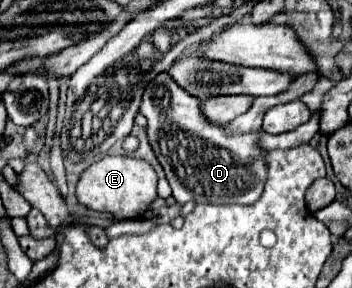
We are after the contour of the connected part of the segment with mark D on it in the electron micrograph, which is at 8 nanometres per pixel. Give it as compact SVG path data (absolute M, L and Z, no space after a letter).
M167 72L157 74L145 88L139 112L147 118L147 134L149 142L155 150L157 160L161 162L165 176L173 188L173 198L179 204L195 202L195 204L253 204L259 200L265 184L265 164L261 154L265 154L257 146L259 132L229 136L223 132L223 126L207 122L199 112L199 100L187 94Z

